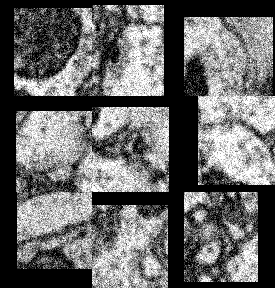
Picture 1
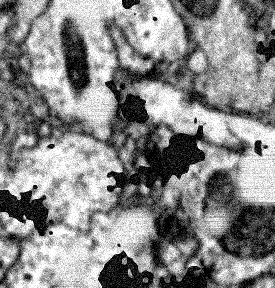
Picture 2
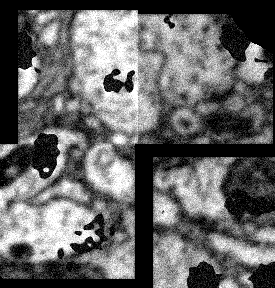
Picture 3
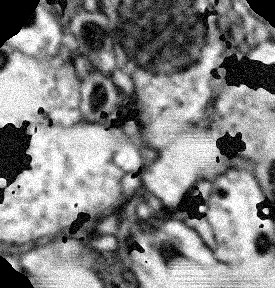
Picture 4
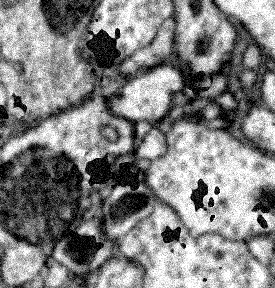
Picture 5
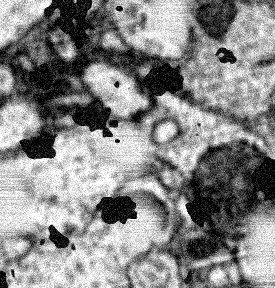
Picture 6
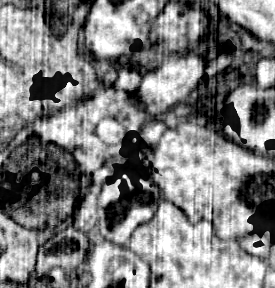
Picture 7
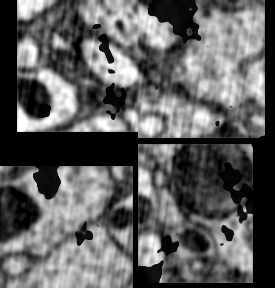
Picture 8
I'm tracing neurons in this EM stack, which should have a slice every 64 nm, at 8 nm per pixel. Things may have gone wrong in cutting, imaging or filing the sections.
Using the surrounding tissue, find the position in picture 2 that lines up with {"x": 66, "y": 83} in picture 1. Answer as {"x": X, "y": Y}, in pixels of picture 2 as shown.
{"x": 222, "y": 267}

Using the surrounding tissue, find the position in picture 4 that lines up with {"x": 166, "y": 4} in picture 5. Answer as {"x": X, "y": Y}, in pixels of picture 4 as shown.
{"x": 226, "y": 256}

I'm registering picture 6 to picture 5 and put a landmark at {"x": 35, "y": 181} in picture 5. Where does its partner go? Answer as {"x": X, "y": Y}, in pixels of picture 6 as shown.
{"x": 239, "y": 181}

